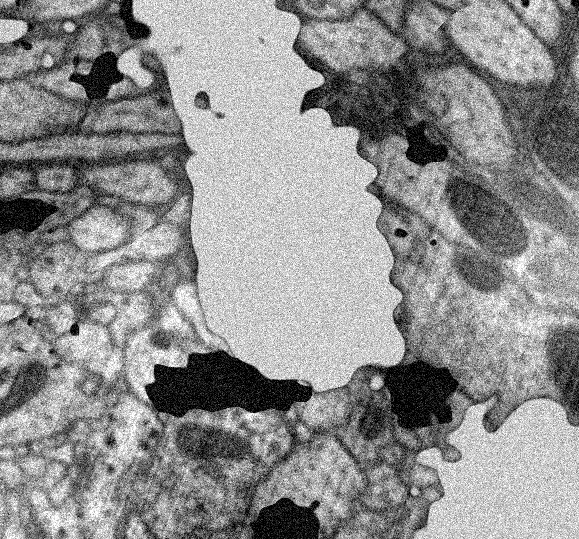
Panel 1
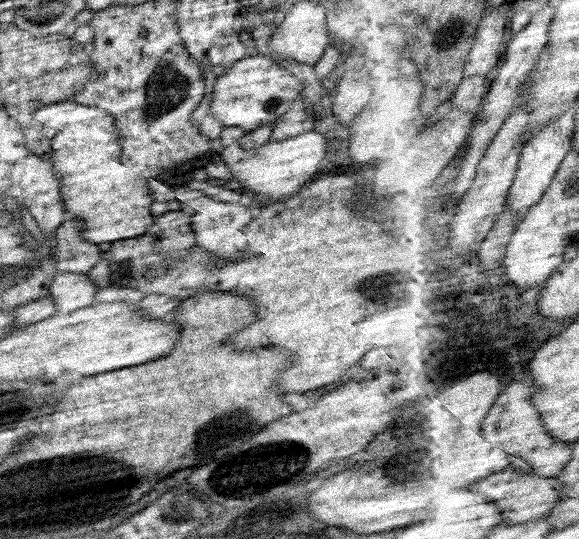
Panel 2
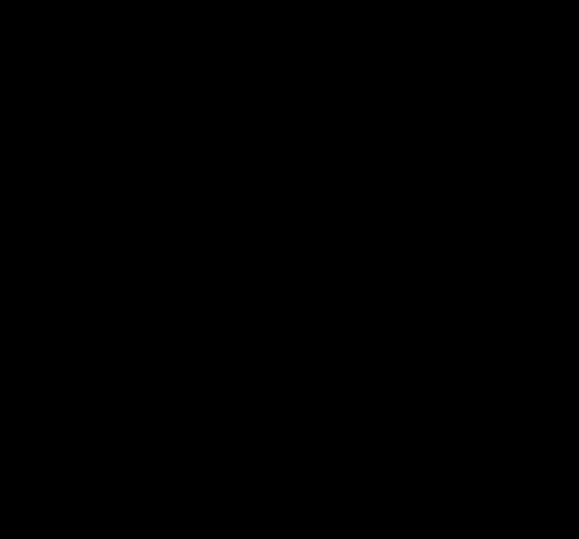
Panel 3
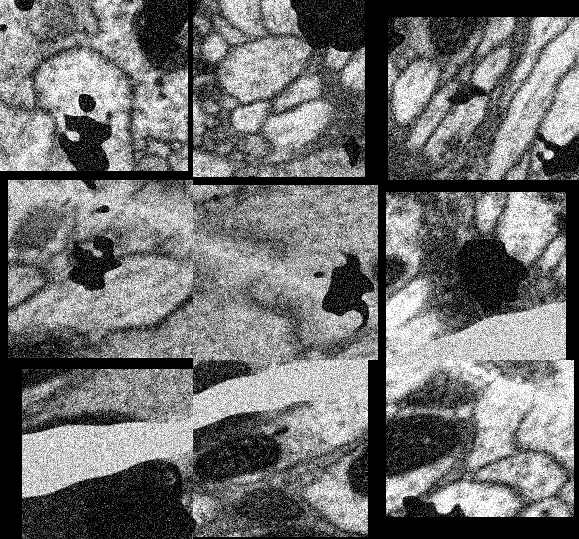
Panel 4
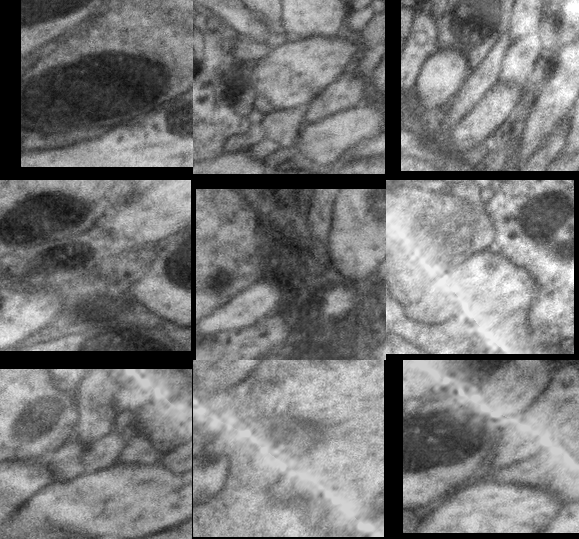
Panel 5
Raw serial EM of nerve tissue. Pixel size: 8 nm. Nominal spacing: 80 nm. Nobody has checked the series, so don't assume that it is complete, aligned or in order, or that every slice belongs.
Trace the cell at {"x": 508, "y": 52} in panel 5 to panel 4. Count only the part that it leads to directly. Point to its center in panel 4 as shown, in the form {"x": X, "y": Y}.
{"x": 486, "y": 74}

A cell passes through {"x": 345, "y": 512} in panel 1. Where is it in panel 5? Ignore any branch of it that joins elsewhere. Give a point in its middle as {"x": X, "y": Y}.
{"x": 488, "y": 301}

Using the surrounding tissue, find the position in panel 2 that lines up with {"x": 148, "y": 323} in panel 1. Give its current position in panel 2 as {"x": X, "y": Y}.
{"x": 293, "y": 102}

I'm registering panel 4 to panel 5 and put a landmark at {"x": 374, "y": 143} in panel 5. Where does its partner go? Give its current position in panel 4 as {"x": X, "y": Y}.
{"x": 348, "y": 130}

